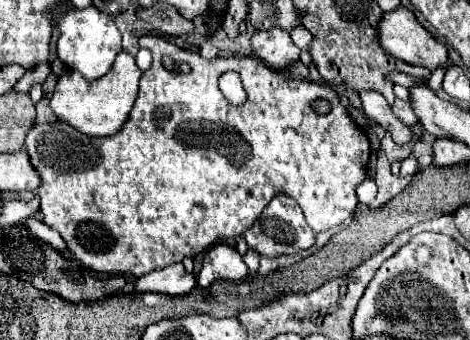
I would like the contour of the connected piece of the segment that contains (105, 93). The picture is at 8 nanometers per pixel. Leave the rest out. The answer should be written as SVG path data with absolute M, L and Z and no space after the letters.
M121 51L111 71L95 81L85 81L83 75L77 71L63 73L57 81L49 105L61 121L69 123L73 129L77 129L83 135L91 135L91 137L113 135L123 127L123 123L129 117L129 111L137 99L139 77L141 77L141 69L137 67L135 57L127 51Z

